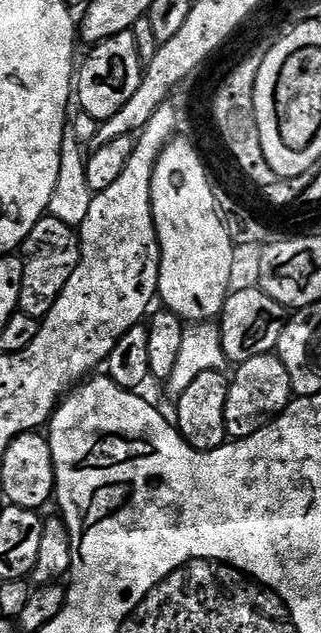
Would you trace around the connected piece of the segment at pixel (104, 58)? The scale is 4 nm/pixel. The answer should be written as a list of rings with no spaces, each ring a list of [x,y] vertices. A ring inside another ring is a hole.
[[[131,32],[118,34],[109,40],[98,43],[87,59],[82,59],[77,70],[77,106],[84,114],[93,116],[98,122],[109,120],[109,116],[117,116],[129,100],[133,100],[133,92],[143,79],[145,62],[139,58],[137,40]]]

